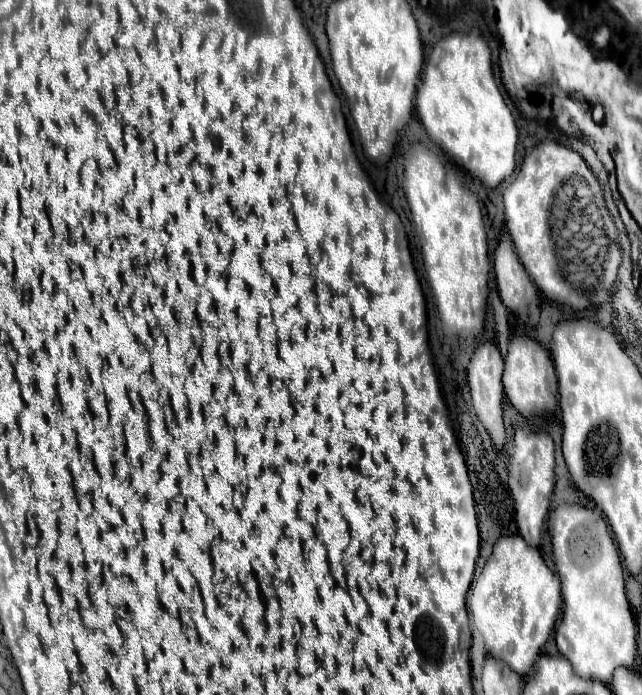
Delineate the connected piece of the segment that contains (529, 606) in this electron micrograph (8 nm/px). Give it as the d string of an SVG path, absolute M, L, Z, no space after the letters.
M520 534L498 538L466 602L468 614L472 614L472 622L482 634L488 654L502 658L502 662L520 676L530 674L538 658L536 654L554 630L560 606L560 578L546 566L542 554L528 546Z

